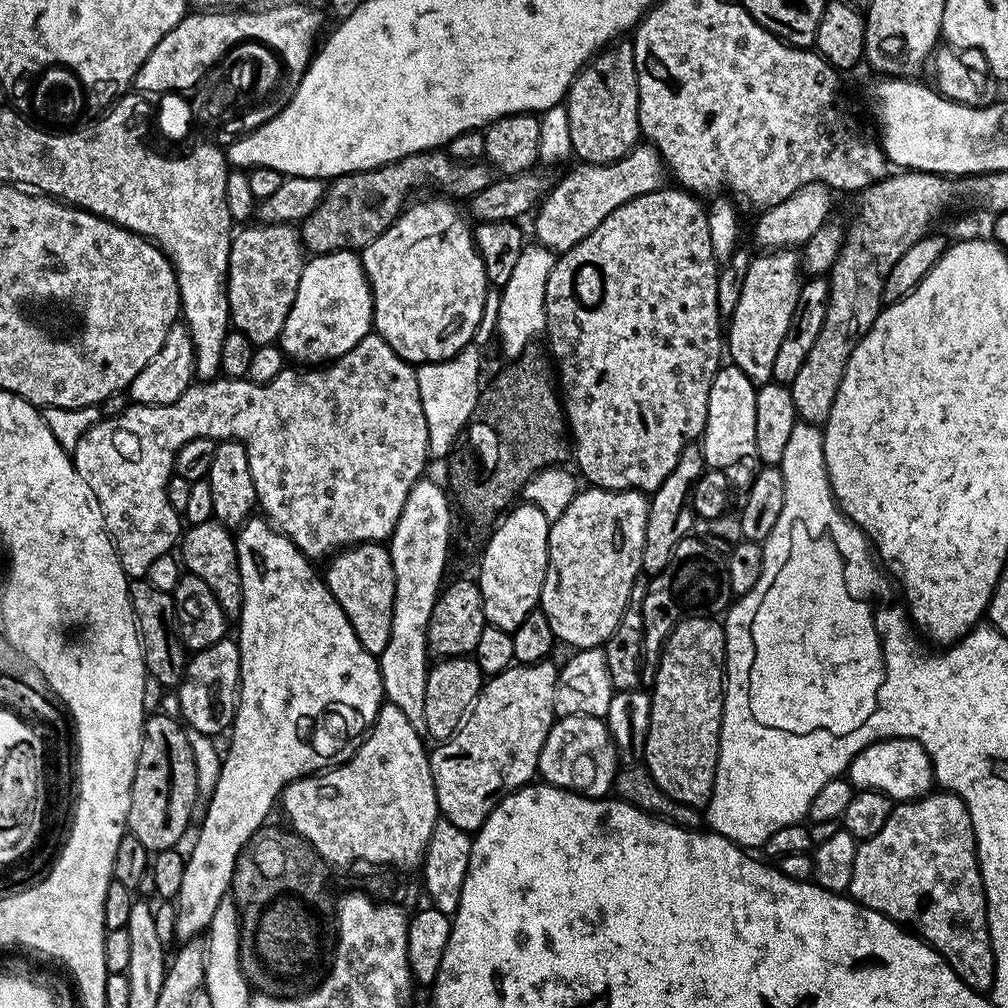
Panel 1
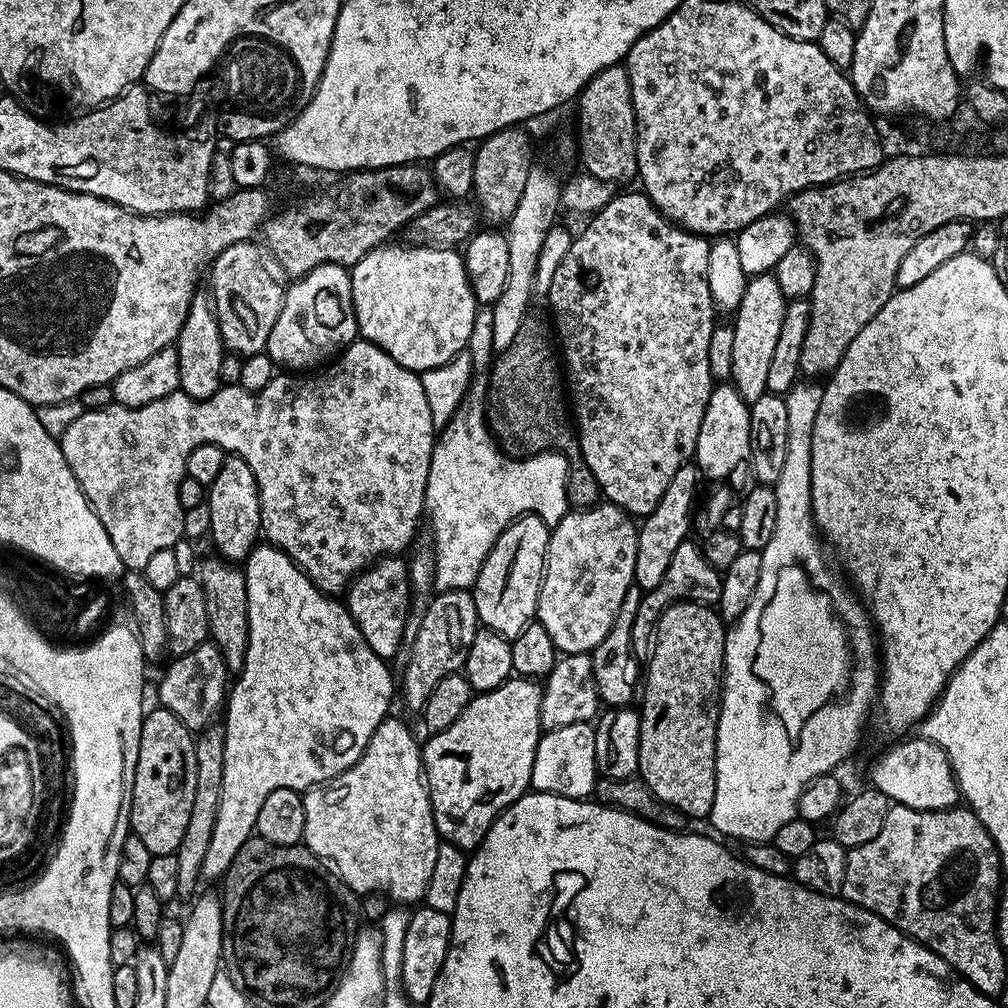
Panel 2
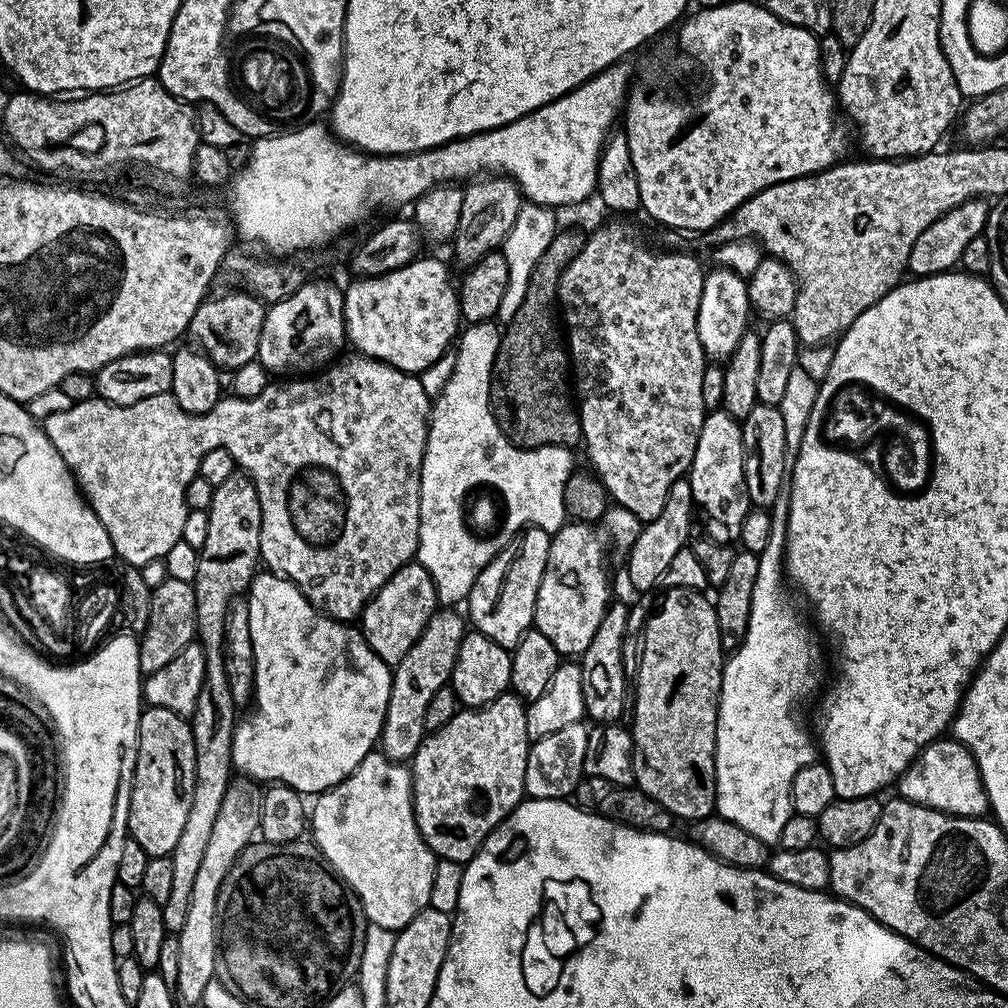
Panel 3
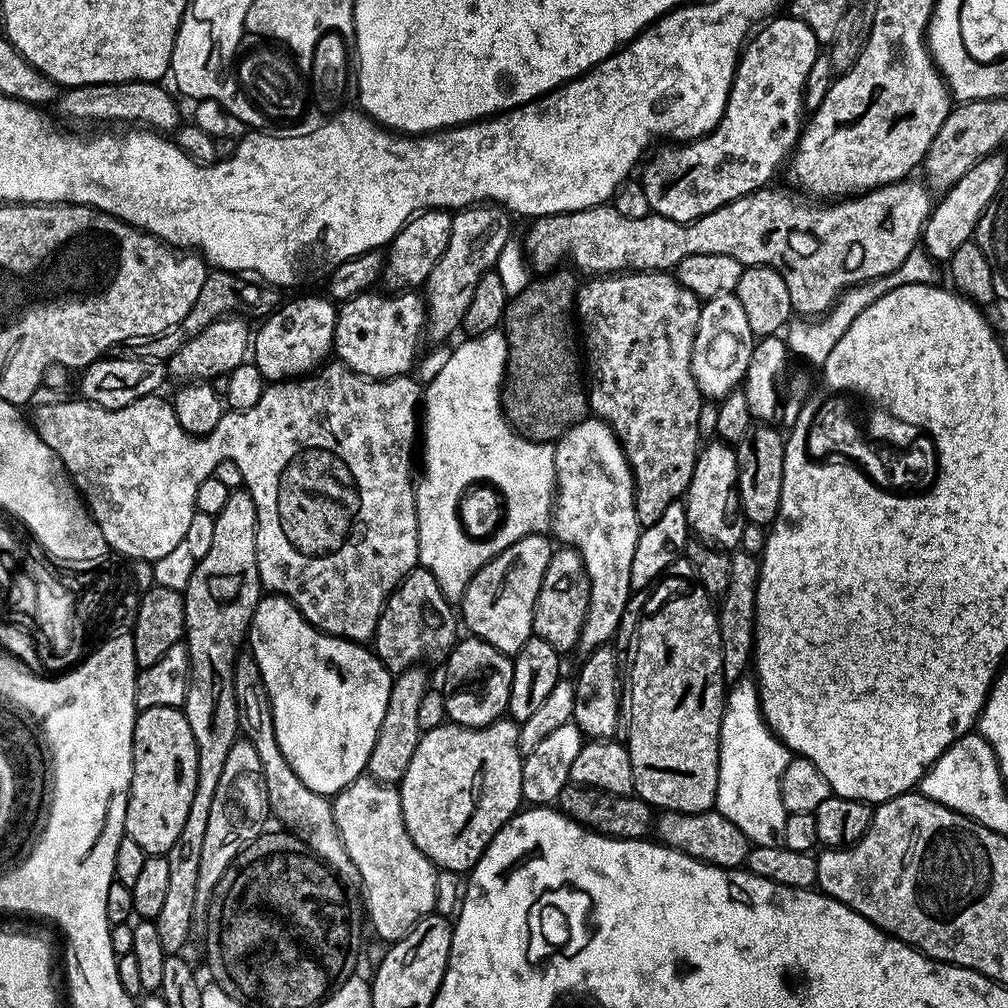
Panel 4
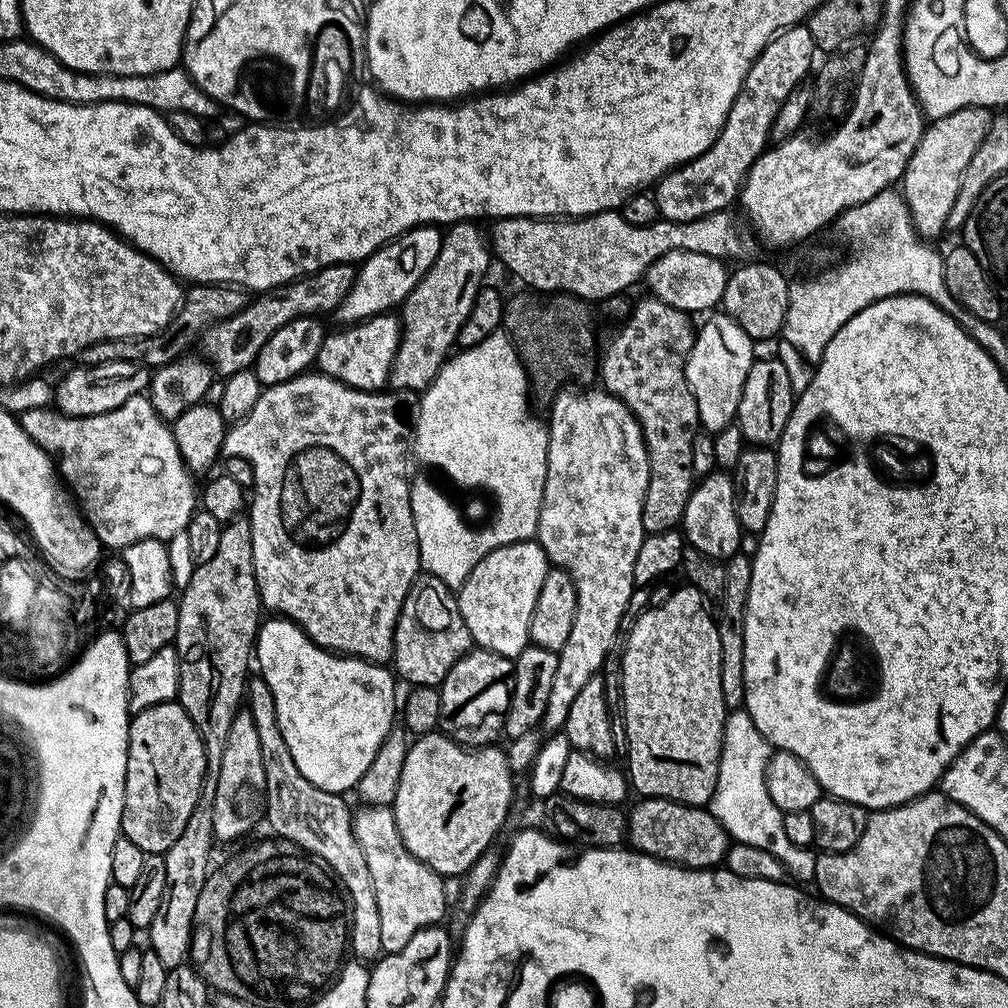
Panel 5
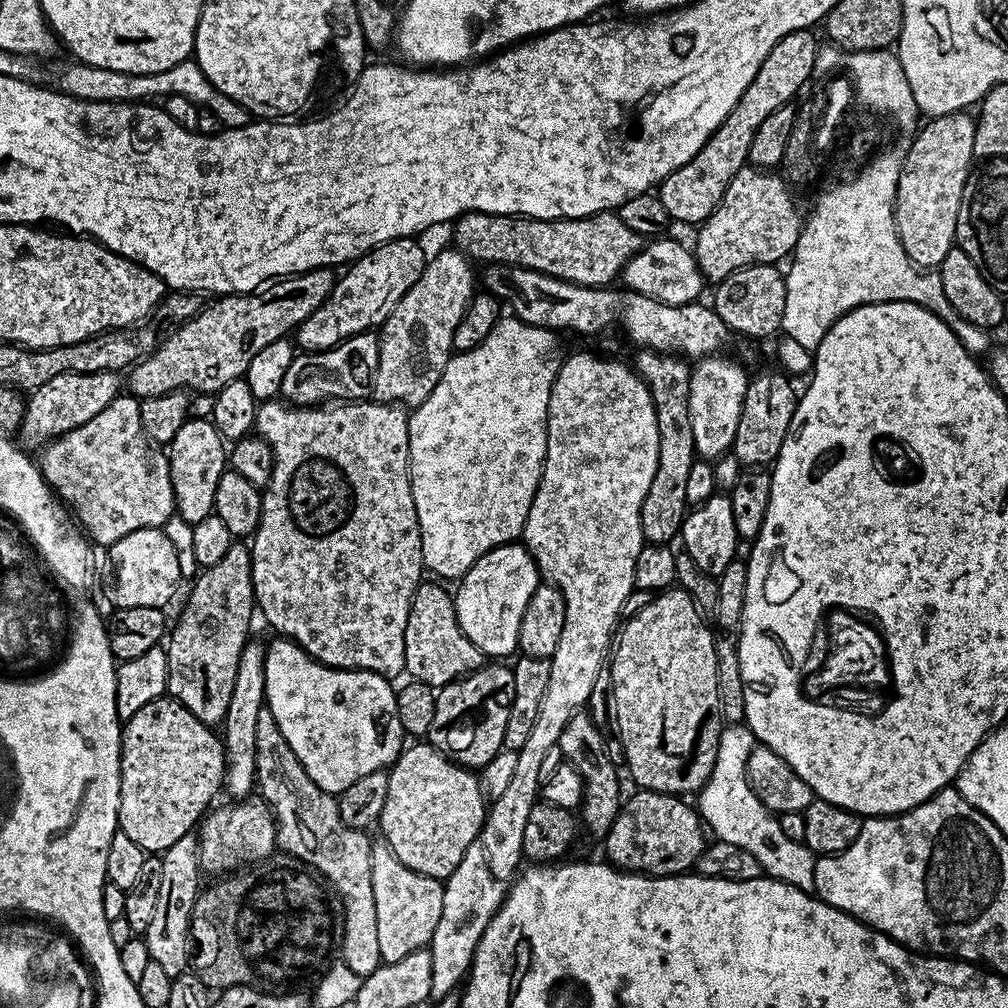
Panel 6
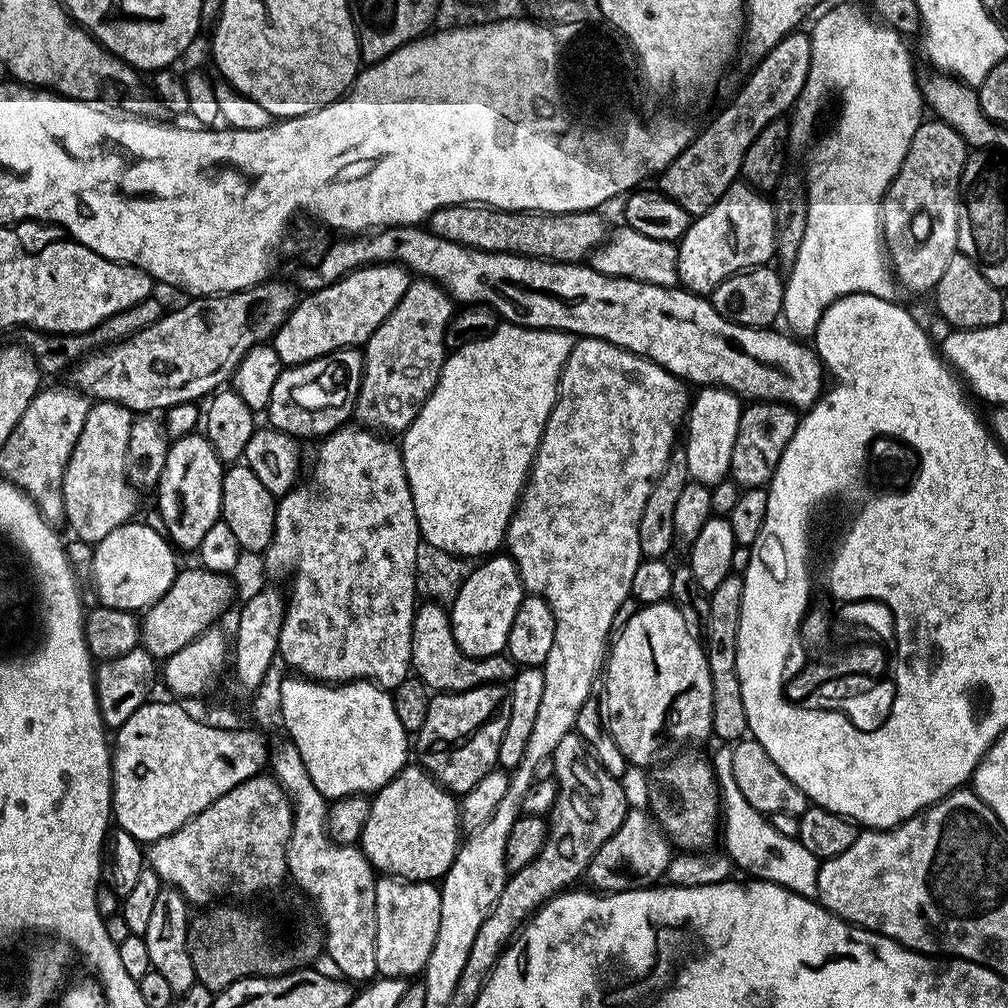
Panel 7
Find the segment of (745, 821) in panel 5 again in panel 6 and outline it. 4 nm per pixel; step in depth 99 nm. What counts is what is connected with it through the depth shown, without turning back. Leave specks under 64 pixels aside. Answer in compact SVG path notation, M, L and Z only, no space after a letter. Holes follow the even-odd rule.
M743 722L721 727L714 770L698 793L700 819L715 839L742 846L742 850L754 854L765 877L781 880L809 894L815 893L814 866L818 859L816 853L811 852L804 843L790 842L790 838L786 838L779 819L768 811L768 807L757 798L748 784L746 762L750 758L750 750L756 747L757 743L756 737Z

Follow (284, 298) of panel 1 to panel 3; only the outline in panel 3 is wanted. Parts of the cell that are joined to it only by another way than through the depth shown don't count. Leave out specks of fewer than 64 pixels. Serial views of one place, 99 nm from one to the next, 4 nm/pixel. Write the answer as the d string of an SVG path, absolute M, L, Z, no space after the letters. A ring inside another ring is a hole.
M236 291L228 292L225 296L213 295L204 299L190 325L191 335L196 335L195 343L199 351L209 356L213 364L221 370L235 370L238 366L246 366L246 362L256 359L258 342L262 338L262 322L266 311L264 301L246 291Z

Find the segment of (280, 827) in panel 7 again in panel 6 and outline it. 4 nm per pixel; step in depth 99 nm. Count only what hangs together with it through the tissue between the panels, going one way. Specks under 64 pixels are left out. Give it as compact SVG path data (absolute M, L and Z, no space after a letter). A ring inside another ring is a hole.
M244 798L233 808L213 807L198 828L200 867L212 878L255 866L277 851L276 817L260 798Z

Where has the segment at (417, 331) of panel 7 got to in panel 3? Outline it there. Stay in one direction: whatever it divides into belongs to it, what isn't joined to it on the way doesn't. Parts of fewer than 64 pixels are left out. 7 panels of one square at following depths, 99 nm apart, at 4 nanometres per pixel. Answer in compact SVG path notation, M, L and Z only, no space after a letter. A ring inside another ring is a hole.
M499 174L473 179L464 188L462 218L458 218L458 230L450 241L450 247L457 262L461 264L461 269L471 268L479 260L486 258L486 254L497 251L503 245L506 234L510 234L510 226L514 226L514 218L518 218L521 203L519 186Z

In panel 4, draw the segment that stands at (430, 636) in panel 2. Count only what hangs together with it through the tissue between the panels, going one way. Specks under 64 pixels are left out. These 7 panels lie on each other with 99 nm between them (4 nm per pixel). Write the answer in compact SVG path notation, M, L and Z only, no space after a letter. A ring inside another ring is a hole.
M423 667L407 668L392 681L390 702L386 702L386 714L382 717L382 726L378 730L378 738L374 742L374 750L370 750L367 775L378 782L399 785L400 779L410 767L410 758L414 758L414 750L418 750L418 742L422 735L418 726L418 706L422 702L422 694L430 691L428 676Z

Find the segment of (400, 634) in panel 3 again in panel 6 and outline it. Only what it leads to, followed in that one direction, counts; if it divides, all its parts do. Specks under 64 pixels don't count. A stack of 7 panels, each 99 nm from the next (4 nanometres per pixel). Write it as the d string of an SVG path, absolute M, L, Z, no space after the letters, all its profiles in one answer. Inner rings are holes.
M424 582L417 588L410 606L410 618L406 618L406 662L404 663L404 672L411 679L421 680L432 688L439 690L445 688L447 684L459 680L461 676L468 676L472 672L477 672L478 669L483 668L486 657L482 650L478 650L478 646L474 646L474 642L470 642L470 638L466 638L466 634L462 634L456 617L456 602L453 593L449 589L447 592L443 588L443 586L445 587L443 583L432 583L436 584Z

